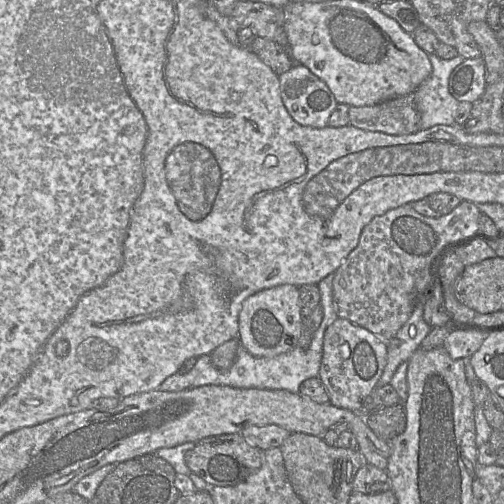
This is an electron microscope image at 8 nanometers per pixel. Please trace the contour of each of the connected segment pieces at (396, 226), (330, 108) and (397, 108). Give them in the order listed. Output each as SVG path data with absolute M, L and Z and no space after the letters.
M461 201L449 214L426 217L417 213L410 205L388 210L374 217L362 230L358 245L333 273L333 309L339 318L358 325L379 338L388 341L407 322L414 308L432 288L434 267L448 247L458 247L468 243L479 231L480 211L470 201Z
M301 64L279 76L282 102L292 119L301 126L324 128L337 106L325 82Z
M414 92L372 106L349 108L349 125L355 128L389 135L409 135L419 131L420 113L415 105Z

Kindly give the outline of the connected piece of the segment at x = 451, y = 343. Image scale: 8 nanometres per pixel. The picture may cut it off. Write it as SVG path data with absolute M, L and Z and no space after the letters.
M460 327L453 329L444 340L442 347L452 359L470 358L479 350L484 340L492 332L474 328Z

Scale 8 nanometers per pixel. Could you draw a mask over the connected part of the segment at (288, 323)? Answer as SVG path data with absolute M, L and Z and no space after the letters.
M283 284L251 295L242 304L238 325L240 344L255 357L274 357L292 350L303 326L298 287Z

